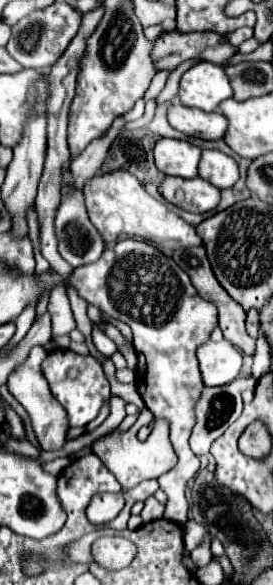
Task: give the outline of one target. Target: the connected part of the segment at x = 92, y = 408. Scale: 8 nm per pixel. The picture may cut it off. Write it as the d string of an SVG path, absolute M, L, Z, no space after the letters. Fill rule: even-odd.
M55 348L55 350L51 350L47 354L47 358L43 360L41 368L43 368L43 376L49 382L49 388L53 390L53 396L57 398L57 402L71 416L71 426L85 426L85 424L89 424L97 416L105 396L107 398L111 396L109 380L105 378L101 364L93 356L79 356L79 354L71 352L71 350ZM69 368L77 368L79 370L79 378L77 380L69 380L67 378L67 370Z

